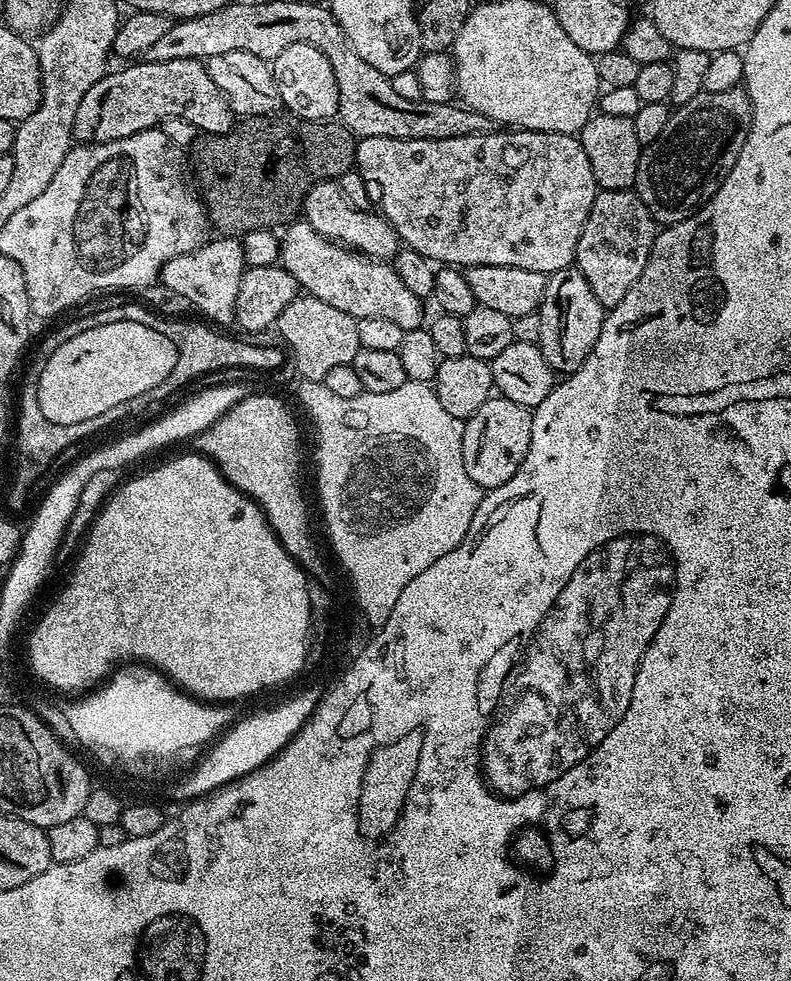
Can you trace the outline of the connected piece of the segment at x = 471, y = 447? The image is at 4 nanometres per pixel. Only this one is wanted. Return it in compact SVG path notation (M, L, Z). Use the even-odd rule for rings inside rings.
M494 394L482 402L482 406L478 406L473 416L464 421L462 462L466 466L466 474L474 478L481 490L497 488L514 478L530 446L532 414L533 409L518 406L518 402L510 402L510 398Z

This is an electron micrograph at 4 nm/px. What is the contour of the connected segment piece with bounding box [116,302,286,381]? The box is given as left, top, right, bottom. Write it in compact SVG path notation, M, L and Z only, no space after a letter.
M120 302L116 305L120 309L120 316L132 316L132 320L144 320L143 326L156 324L156 330L166 334L166 338L170 338L170 342L174 342L174 344L184 342L187 350L188 374L194 381L202 378L202 376L210 375L211 372L220 372L223 368L276 368L283 360L286 360L283 351L280 353L276 348L263 348L260 344L247 344L244 340L223 336L220 333L223 331L217 330L199 319L196 321L190 320L191 318L169 318L147 306L143 312L140 312L145 306L140 302L132 302L131 304Z

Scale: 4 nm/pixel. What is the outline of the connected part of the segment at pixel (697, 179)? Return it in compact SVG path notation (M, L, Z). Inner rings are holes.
M743 87L717 92L701 91L669 115L666 130L658 134L658 142L647 145L641 151L634 185L636 195L642 198L646 210L650 210L657 225L667 226L682 222L716 195L718 189L726 183L734 162L738 162L738 154L742 154L742 146L751 125L752 103Z

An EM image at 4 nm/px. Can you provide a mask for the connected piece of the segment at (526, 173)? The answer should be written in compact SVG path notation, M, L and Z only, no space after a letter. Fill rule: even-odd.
M498 130L494 134L467 136L466 138L438 138L437 140L399 140L398 138L360 138L354 144L354 164L369 185L380 187L378 208L385 220L392 223L397 237L407 247L423 254L428 260L440 266L455 266L461 270L474 266L518 266L522 270L534 270L551 274L569 267L575 261L578 238L590 206L598 191L594 170L590 170L590 158L582 150L576 136L557 132L526 132L523 130Z

